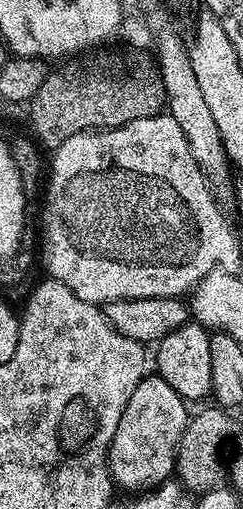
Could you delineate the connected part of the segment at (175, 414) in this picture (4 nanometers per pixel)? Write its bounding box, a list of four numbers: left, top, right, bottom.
[107,375,189,491]

